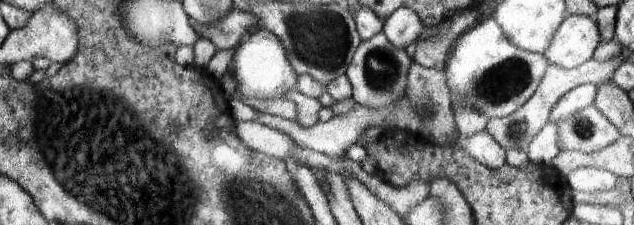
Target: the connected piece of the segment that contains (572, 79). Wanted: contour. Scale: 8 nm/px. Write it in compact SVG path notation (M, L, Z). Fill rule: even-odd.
M593 58L582 64L579 68L564 69L562 66L547 62L547 71L538 87L538 91L534 93L530 100L518 108L510 116L503 118L490 118L486 131L495 138L495 140L507 150L525 150L528 144L534 139L535 135L542 131L551 119L551 113L558 105L565 93L572 88L576 88L582 84L598 84L603 81L610 80L613 76L617 65L611 63L597 62Z

